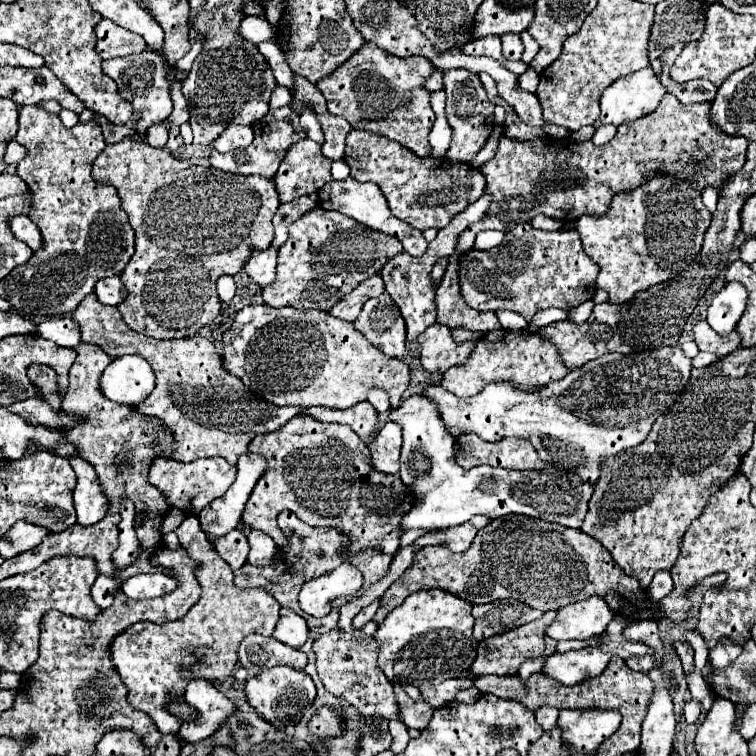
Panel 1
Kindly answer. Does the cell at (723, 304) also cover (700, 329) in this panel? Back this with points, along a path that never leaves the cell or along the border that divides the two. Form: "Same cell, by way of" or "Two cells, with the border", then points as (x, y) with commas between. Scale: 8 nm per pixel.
Two cells, with the border (705, 317), (708, 320), (710, 327), (714, 329), (716, 333), (725, 335), (733, 332), (733, 330), (737, 328)

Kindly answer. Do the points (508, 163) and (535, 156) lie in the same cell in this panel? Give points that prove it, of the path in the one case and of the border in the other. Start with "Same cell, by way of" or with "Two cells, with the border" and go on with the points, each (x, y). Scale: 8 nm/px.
Same cell, by way of (521, 156)

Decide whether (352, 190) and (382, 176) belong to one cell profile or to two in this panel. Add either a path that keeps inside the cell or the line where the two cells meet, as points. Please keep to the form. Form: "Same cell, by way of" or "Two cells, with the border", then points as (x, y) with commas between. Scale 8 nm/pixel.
Two cells, with the border (350, 177), (360, 183), (372, 182), (378, 185), (388, 202), (392, 215), (423, 232)

